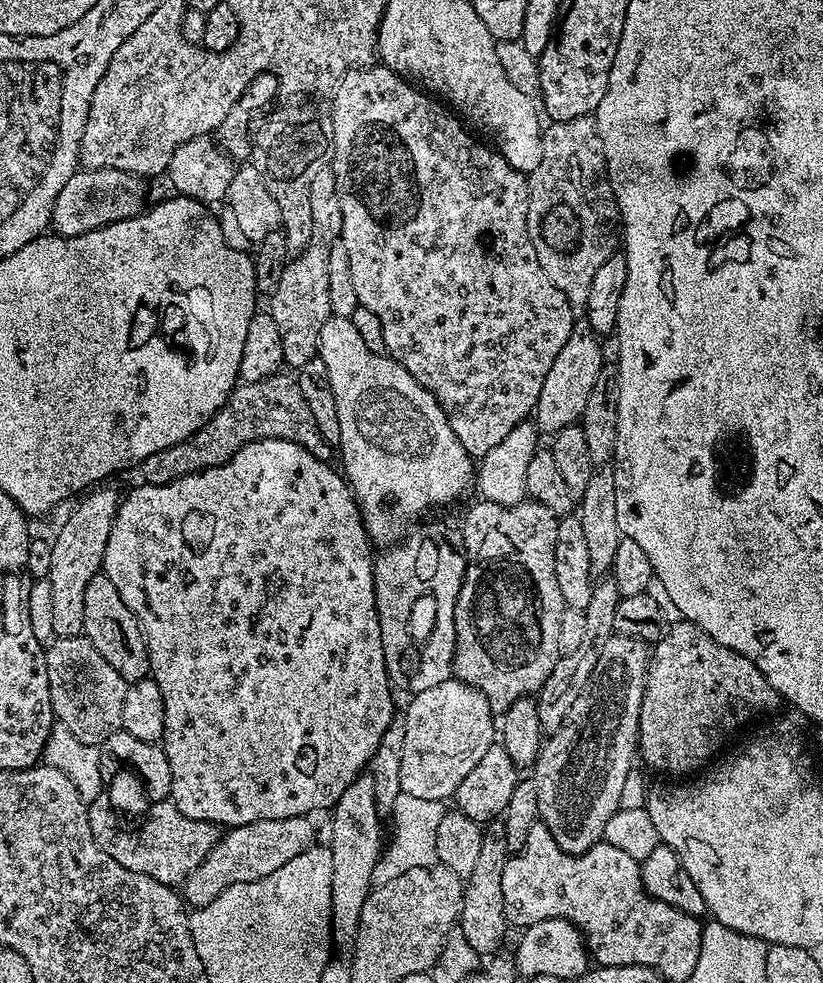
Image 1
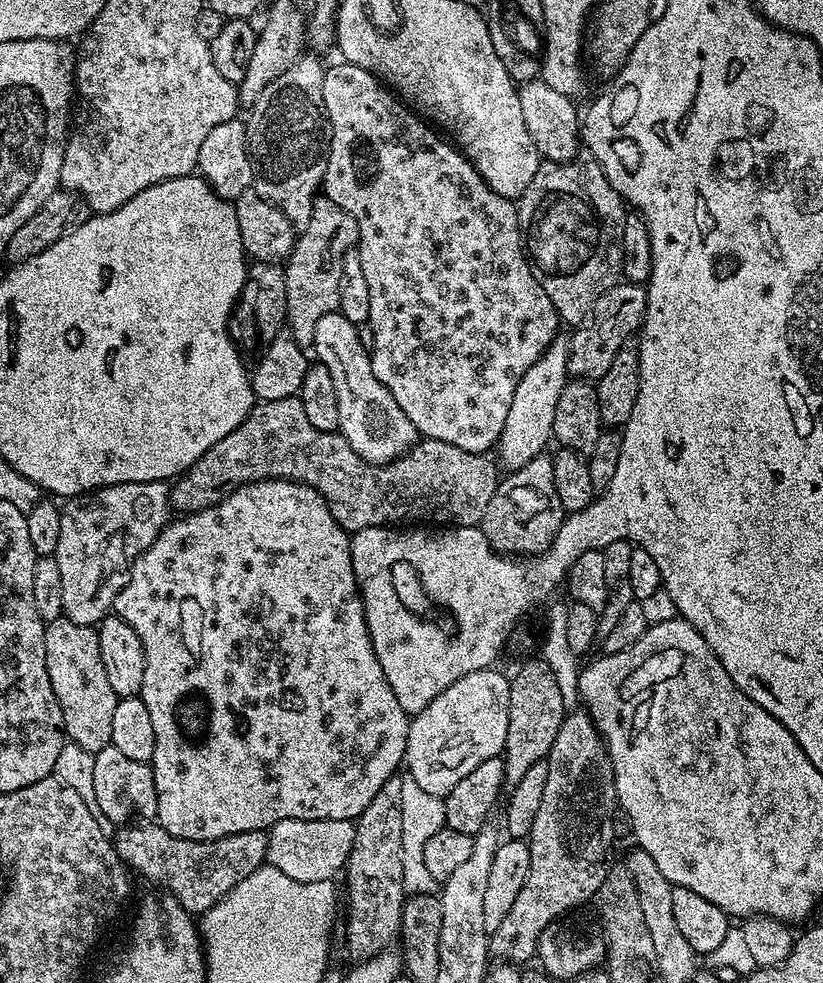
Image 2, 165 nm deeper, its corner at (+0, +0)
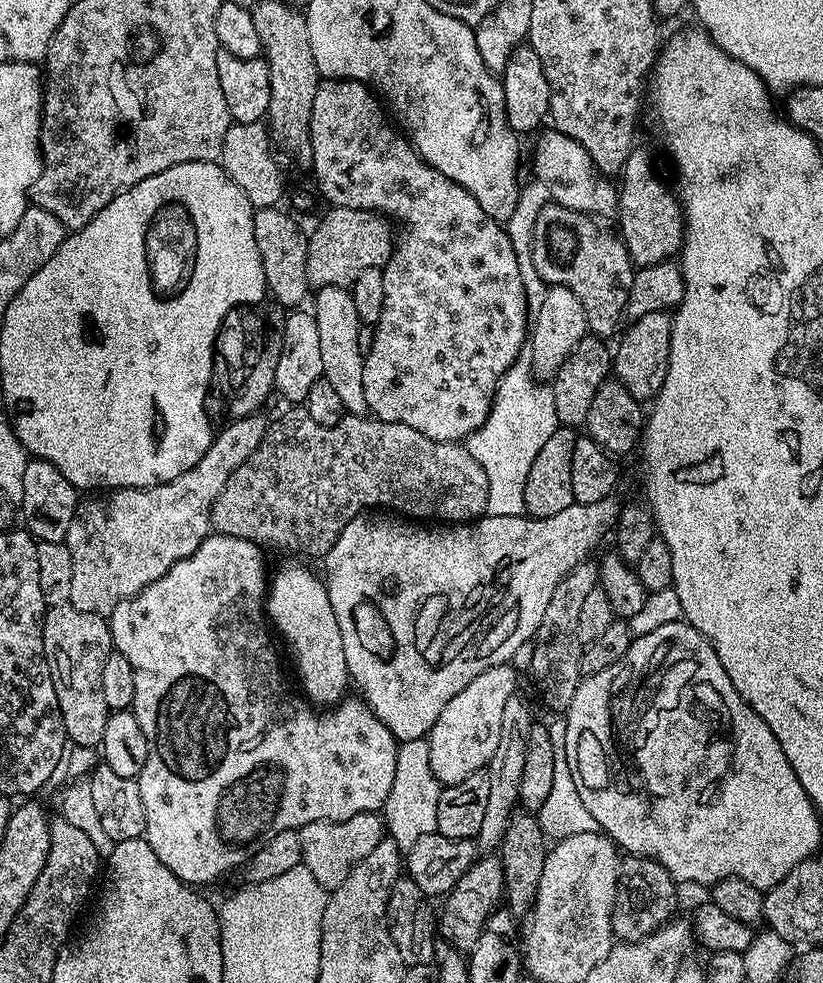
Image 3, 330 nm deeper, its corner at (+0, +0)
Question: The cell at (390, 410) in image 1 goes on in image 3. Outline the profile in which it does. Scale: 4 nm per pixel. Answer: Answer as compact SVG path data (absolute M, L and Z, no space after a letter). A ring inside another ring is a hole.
M326 286L319 289L316 295L314 315L318 322L318 338L322 338L322 370L323 379L334 386L334 390L342 397L345 413L354 416L365 415L368 403L362 390L362 366L364 354L360 353L356 345L360 319L358 310L354 310L354 298L347 288Z

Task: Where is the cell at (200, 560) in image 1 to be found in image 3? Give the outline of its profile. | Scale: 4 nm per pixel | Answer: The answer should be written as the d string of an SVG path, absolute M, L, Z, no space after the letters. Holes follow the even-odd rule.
M209 534L209 536L200 543L198 550L194 550L194 554L190 554L186 558L182 558L182 562L178 562L174 566L170 566L170 570L166 570L166 574L162 574L162 578L158 578L154 582L150 582L150 586L146 586L139 594L132 596L129 600L118 602L118 606L114 606L112 615L107 617L108 629L112 631L112 647L115 651L122 654L122 658L126 658L126 662L130 662L130 666L134 670L134 702L131 711L136 713L138 718L138 726L142 726L142 734L146 734L148 739L148 757L146 758L146 766L142 766L138 783L140 793L142 794L142 806L146 810L146 830L143 839L148 841L149 846L154 850L154 854L158 854L158 858L162 862L162 866L166 866L166 870L170 870L176 875L182 883L193 886L201 886L200 884L212 884L219 878L223 872L232 872L248 863L259 848L270 838L274 838L278 834L282 834L282 830L297 830L304 828L310 822L318 822L319 820L345 820L346 818L354 818L354 814L362 814L363 812L379 813L383 809L386 798L390 794L390 786L394 786L394 766L396 765L396 750L398 742L394 738L394 734L390 734L390 730L386 728L386 722L382 722L382 718L378 718L378 714L374 714L374 710L370 708L367 701L363 698L351 700L345 698L339 704L329 707L319 716L317 709L303 695L288 692L288 688L284 685L284 676L280 673L280 664L276 661L276 648L272 644L264 644L264 624L266 628L266 593L270 583L270 572L264 569L264 556L261 545L255 544L253 540L243 540L242 538L234 538L233 536L222 536L219 534Z

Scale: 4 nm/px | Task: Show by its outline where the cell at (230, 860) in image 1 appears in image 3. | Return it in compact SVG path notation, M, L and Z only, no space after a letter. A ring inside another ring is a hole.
M363 812L354 814L354 818L345 820L319 820L310 822L304 828L299 829L302 838L302 854L304 855L302 864L318 878L318 882L326 890L331 890L342 886L346 878L350 878L350 870L378 846L378 842L385 839L385 821L375 812Z

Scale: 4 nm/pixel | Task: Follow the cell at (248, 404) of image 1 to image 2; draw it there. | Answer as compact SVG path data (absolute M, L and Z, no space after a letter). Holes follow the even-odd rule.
M294 395L257 403L251 414L237 428L230 430L222 442L214 442L214 446L210 446L210 450L206 450L206 454L194 462L194 466L171 481L170 504L180 514L201 512L255 480L297 480L300 484L309 484L324 496L334 518L349 534L363 528L396 526L401 522L474 528L483 521L486 506L490 506L490 498L494 498L498 483L497 465L492 465L488 458L482 452L458 450L458 446L450 446L450 442L424 438L389 464L371 464L353 450L339 431L323 432L312 425L310 418L306 418L306 410L302 410L299 395Z

